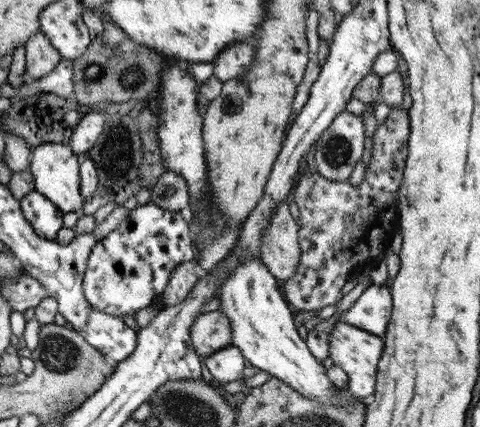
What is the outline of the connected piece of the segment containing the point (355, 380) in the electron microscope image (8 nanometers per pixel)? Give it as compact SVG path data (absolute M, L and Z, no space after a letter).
M339 320L328 336L328 356L332 364L339 366L347 375L346 389L359 399L373 394L377 363L382 353L383 343L380 337L355 328Z

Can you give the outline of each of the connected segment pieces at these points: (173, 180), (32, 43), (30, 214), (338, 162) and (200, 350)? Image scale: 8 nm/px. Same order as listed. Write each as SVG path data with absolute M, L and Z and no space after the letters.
M165 171L151 186L150 200L156 207L177 212L188 204L185 180L177 173Z
M35 33L25 44L25 74L39 79L46 76L59 63L58 51L47 41L43 33Z
M33 190L22 196L19 208L34 233L41 238L53 241L62 227L62 212L42 194Z
M341 111L335 116L314 142L315 151L313 154L317 174L331 182L347 181L353 168L359 162L361 154L363 154L363 140L368 133L367 129L355 113Z
M221 311L197 315L190 324L190 341L202 360L220 348L232 344L228 318Z

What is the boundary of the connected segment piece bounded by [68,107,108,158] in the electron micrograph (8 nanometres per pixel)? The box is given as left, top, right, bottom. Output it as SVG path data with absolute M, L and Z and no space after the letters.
M102 107L94 108L93 111L88 112L83 118L75 125L71 133L68 145L71 152L77 157L82 158L84 152L87 152L95 138L101 134L103 125L108 116L104 116Z

